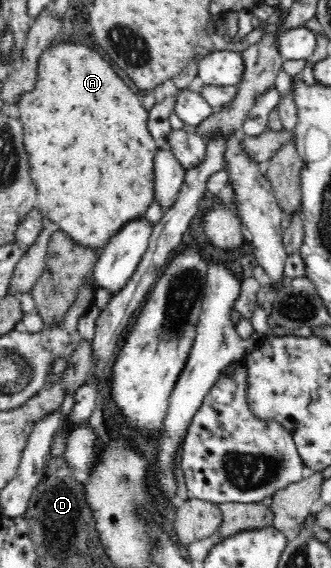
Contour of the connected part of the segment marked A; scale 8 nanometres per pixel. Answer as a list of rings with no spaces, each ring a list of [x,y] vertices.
[[[57,37],[47,49],[43,51],[39,59],[37,69],[37,83],[35,89],[27,91],[16,101],[19,109],[20,121],[23,121],[25,129],[25,149],[29,153],[29,165],[31,165],[31,179],[37,183],[37,205],[42,209],[46,217],[59,224],[59,227],[71,240],[81,244],[81,246],[101,249],[129,220],[145,216],[149,205],[154,198],[154,157],[158,150],[158,145],[147,128],[148,113],[143,109],[142,101],[139,97],[123,83],[121,77],[111,69],[111,65],[97,55],[93,49],[81,45],[81,43],[67,43],[61,37]]]

